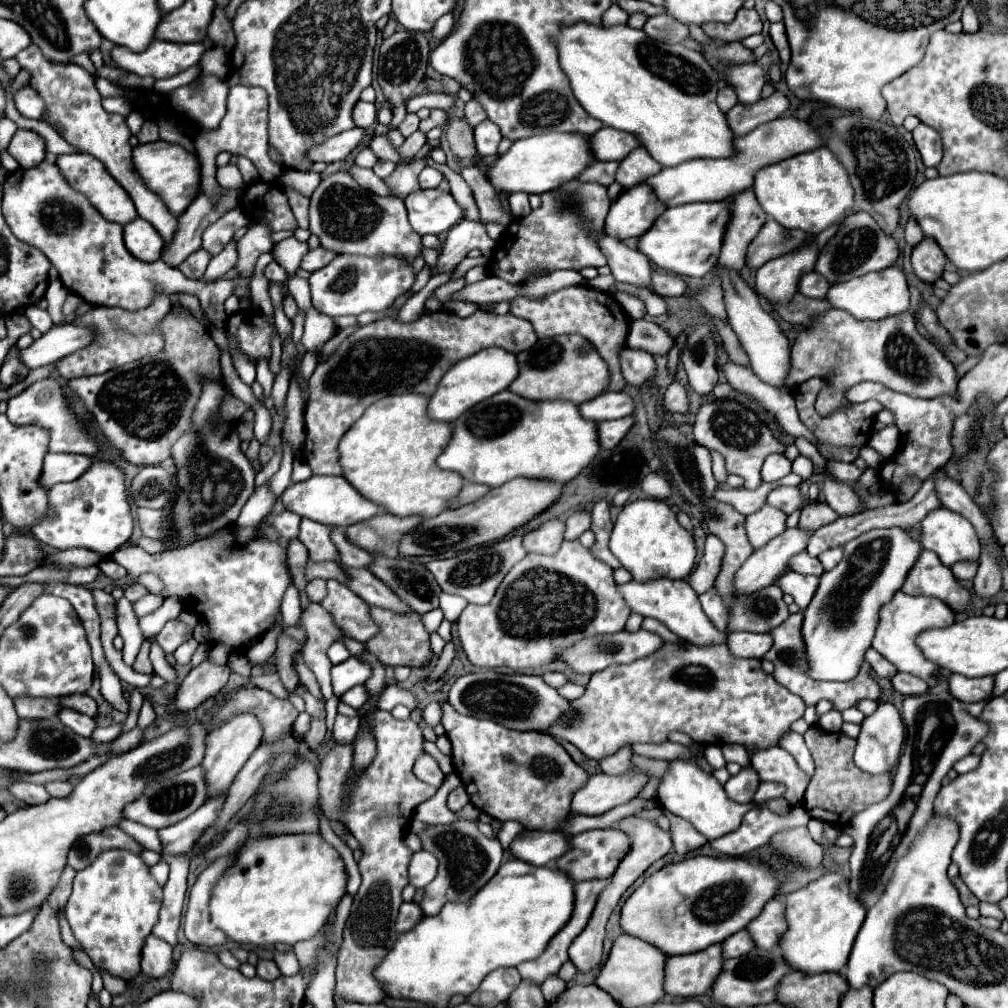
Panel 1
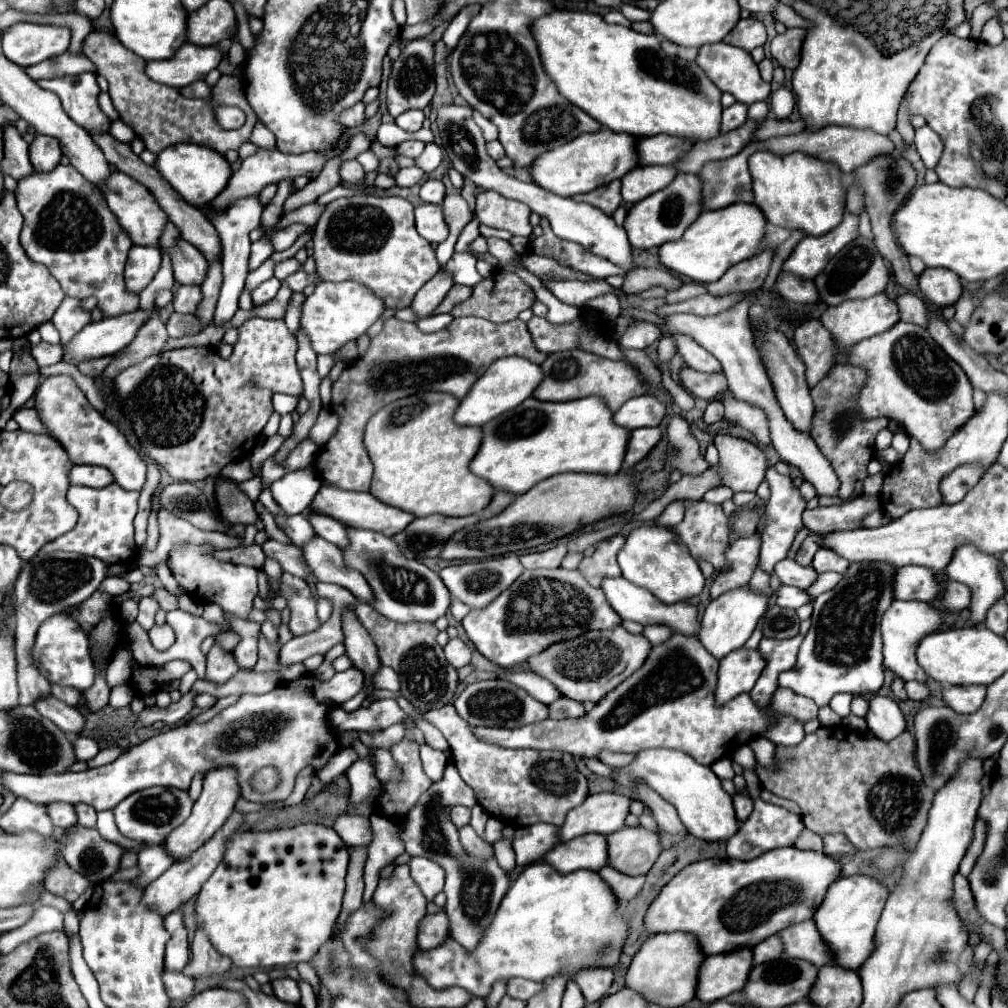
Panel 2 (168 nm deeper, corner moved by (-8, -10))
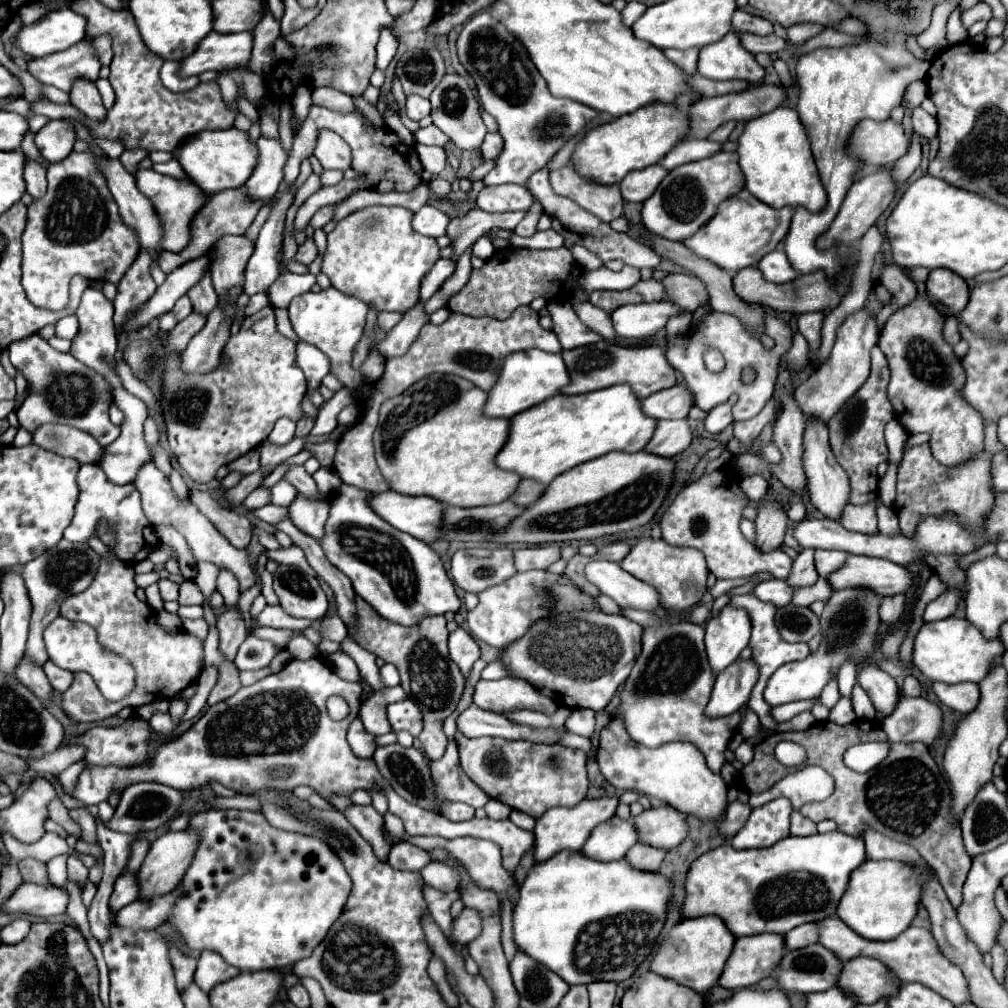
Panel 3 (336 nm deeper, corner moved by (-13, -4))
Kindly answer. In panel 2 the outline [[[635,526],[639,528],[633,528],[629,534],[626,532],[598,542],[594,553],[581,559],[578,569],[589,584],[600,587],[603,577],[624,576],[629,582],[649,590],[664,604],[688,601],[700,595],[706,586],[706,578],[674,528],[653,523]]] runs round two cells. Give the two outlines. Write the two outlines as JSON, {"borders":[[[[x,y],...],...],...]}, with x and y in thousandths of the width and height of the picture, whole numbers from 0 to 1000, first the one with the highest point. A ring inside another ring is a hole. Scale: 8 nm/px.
{"borders":[[[[648,519],[630,522],[634,524],[628,524],[624,530],[621,528],[619,542],[613,549],[617,571],[635,583],[641,583],[659,599],[683,596],[694,590],[700,573],[669,524]]],[[[615,530],[597,536],[591,540],[588,550],[576,555],[573,564],[586,581],[595,582],[598,572],[617,571],[612,554],[620,535],[620,530]]]]}

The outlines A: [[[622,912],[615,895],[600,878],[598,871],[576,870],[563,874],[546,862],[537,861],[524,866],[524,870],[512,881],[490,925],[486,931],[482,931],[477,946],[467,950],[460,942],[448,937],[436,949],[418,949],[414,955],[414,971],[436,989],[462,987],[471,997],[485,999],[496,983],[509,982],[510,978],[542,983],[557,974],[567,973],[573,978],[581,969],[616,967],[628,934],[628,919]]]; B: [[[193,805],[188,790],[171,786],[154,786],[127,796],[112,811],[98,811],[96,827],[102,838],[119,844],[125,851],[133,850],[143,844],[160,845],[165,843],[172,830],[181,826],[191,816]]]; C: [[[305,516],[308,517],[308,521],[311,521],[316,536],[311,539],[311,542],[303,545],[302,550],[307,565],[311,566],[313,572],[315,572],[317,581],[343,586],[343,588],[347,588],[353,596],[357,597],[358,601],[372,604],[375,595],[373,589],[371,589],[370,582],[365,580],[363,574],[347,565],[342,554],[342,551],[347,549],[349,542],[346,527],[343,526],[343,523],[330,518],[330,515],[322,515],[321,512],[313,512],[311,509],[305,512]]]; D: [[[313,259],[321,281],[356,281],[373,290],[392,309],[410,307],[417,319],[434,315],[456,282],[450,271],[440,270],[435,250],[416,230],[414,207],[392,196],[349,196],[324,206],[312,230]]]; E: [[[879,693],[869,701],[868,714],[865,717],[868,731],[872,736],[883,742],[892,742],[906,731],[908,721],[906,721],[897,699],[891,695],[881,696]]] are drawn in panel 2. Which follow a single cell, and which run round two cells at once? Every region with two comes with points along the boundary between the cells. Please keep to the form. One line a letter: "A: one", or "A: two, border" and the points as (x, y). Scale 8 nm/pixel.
A: one
B: two, border (112, 811), (117, 829), (124, 836), (138, 840), (142, 844)
C: two, border (316, 535), (323, 537), (342, 550)
D: two, border (439, 270), (414, 294), (410, 301), (410, 306)
E: one

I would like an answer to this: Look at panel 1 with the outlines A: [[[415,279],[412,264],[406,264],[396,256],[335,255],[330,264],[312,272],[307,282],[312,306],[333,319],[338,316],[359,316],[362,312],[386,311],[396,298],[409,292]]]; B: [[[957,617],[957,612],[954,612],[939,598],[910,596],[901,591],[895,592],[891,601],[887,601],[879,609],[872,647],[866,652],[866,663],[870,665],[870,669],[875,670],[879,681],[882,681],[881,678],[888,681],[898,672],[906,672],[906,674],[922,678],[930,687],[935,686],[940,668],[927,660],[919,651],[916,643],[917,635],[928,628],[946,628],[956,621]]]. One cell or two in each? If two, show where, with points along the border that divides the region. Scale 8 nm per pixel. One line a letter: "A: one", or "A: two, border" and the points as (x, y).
A: one
B: two, border (871, 647), (888, 659), (898, 671)

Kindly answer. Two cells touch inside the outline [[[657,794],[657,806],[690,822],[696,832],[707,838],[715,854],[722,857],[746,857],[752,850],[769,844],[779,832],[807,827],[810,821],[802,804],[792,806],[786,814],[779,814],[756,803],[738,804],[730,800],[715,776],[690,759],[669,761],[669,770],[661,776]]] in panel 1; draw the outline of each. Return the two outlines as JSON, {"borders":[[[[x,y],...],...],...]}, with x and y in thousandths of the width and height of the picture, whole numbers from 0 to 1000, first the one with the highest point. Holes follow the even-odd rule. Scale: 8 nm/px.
{"borders":[[[[685,753],[664,755],[664,764],[660,770],[656,770],[652,788],[652,800],[662,803],[668,809],[678,811],[688,819],[690,825],[697,827],[701,834],[728,825],[733,821],[736,810],[746,801],[750,801],[750,797],[732,798],[724,794],[719,787],[718,780],[709,773],[709,770],[699,766]]],[[[756,799],[746,801],[743,806],[736,810],[733,821],[728,825],[723,825],[719,829],[704,833],[704,838],[711,849],[716,850],[740,850],[745,844],[752,842],[764,836],[764,833],[773,827],[773,825],[781,824],[784,821],[801,820],[804,810],[797,803],[797,799],[789,799],[780,808],[766,806],[764,802]]]]}

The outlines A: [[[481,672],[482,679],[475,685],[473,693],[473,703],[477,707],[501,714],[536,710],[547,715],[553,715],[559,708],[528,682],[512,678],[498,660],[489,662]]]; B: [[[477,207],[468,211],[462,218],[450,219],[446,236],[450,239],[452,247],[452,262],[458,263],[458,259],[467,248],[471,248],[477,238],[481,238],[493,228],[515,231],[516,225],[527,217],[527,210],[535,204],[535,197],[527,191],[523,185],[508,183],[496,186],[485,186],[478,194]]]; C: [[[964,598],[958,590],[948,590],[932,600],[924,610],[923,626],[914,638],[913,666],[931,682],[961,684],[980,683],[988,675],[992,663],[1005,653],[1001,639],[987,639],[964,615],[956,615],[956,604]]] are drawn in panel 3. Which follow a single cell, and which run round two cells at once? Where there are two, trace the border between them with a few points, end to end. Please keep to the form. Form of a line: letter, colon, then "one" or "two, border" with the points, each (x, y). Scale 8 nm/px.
A: two, border (509, 676), (506, 675), (493, 680), (482, 679)
B: two, border (476, 207), (488, 212), (526, 211)
C: two, border (955, 615), (939, 619), (924, 623)

